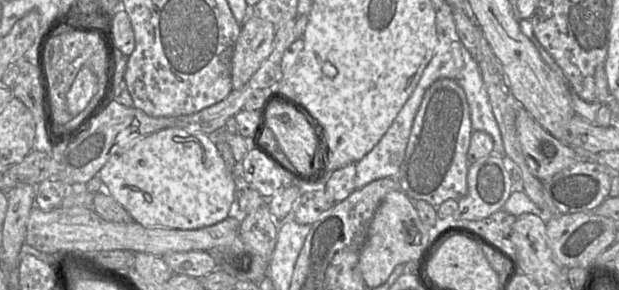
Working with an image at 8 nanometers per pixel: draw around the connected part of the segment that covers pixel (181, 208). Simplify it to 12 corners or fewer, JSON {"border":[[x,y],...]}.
{"border":[[168,127],[112,155],[103,189],[147,228],[234,215],[213,135]]}

